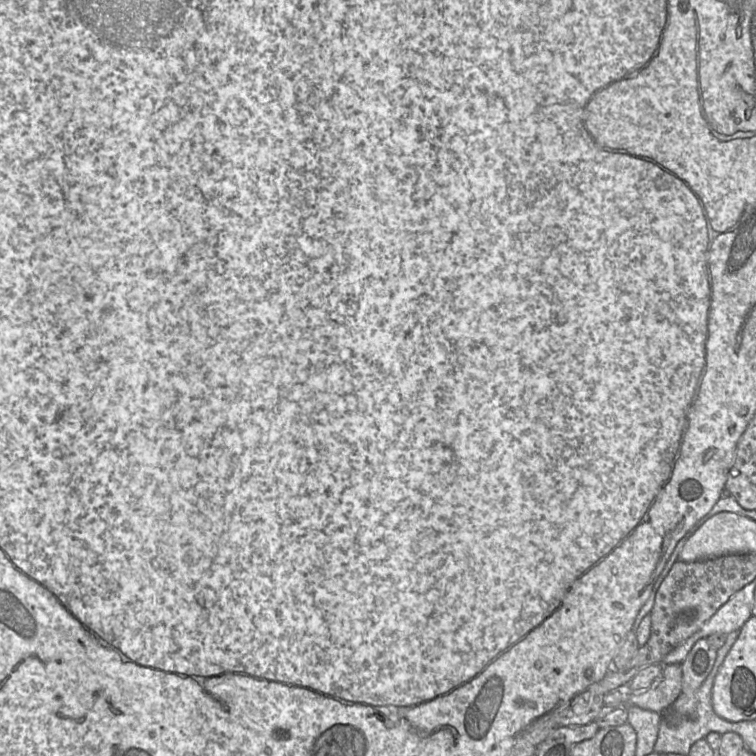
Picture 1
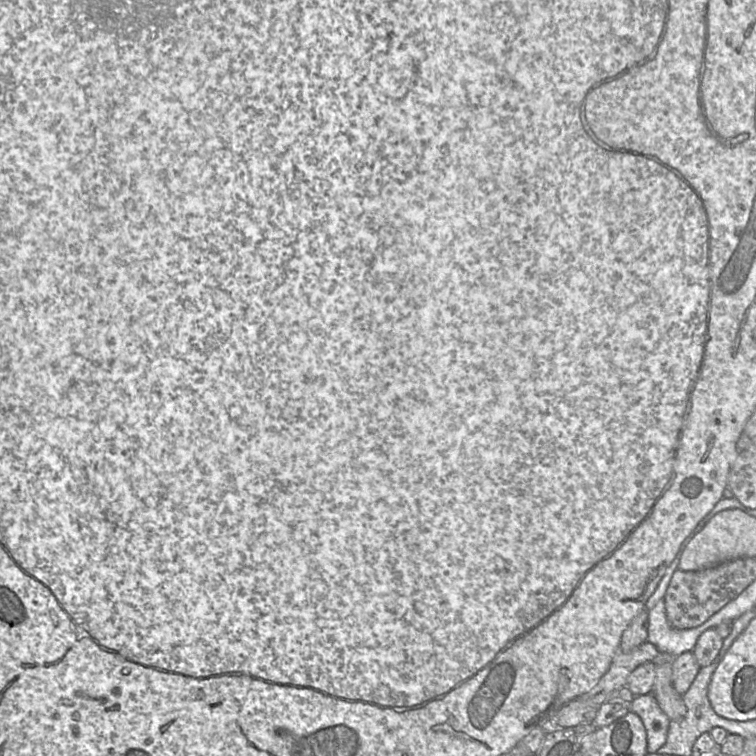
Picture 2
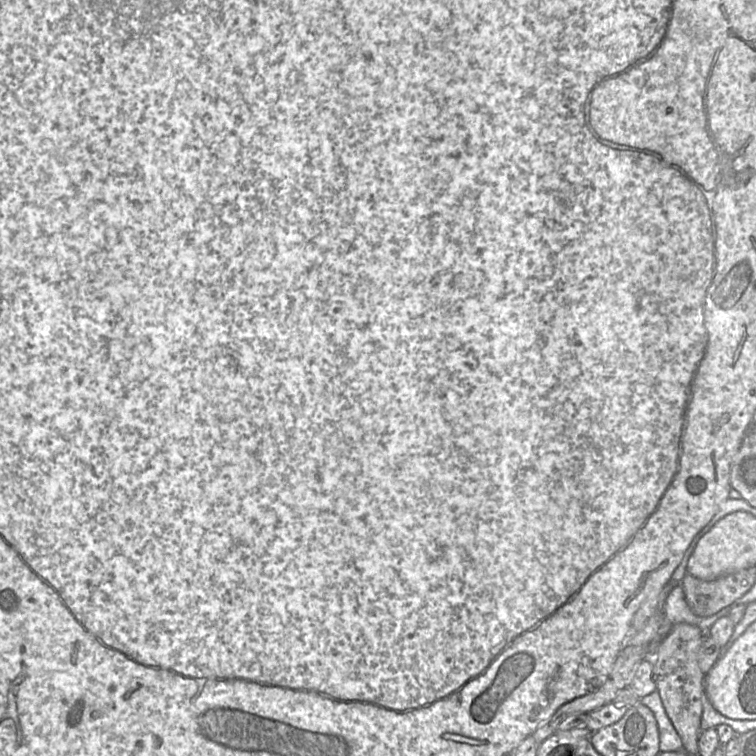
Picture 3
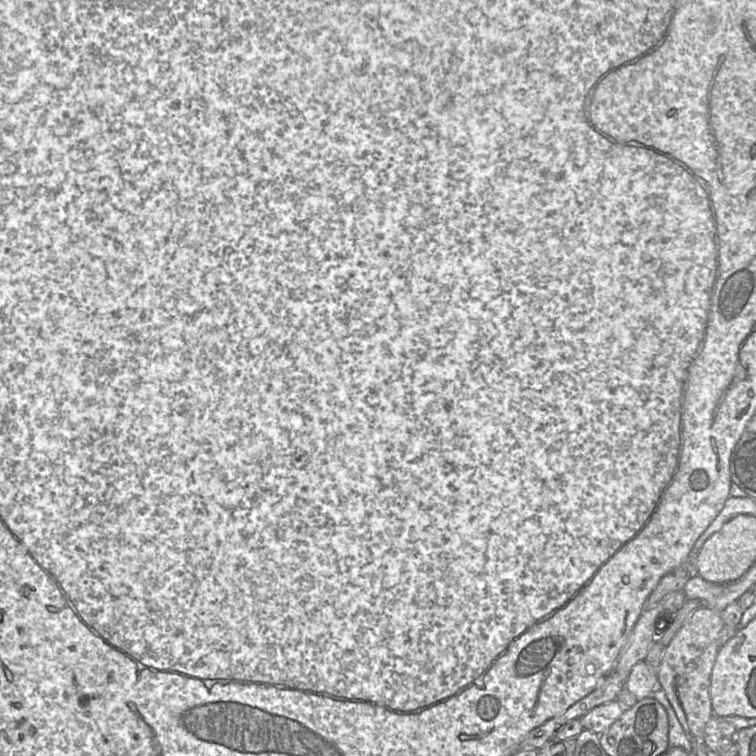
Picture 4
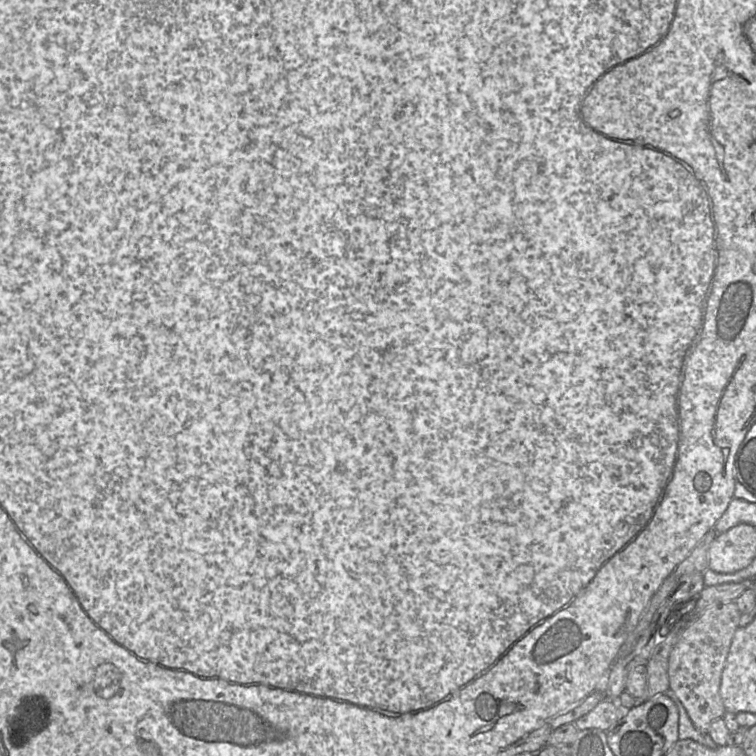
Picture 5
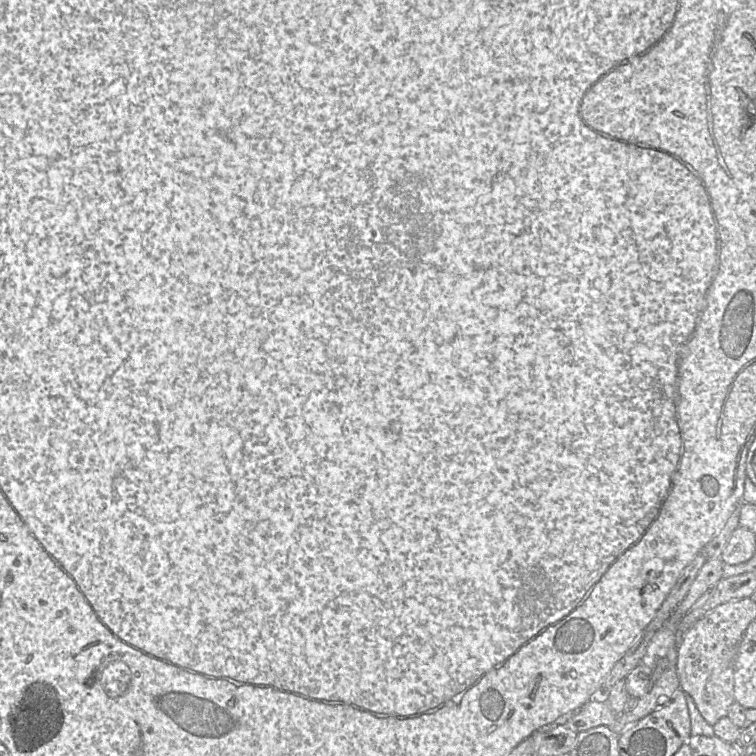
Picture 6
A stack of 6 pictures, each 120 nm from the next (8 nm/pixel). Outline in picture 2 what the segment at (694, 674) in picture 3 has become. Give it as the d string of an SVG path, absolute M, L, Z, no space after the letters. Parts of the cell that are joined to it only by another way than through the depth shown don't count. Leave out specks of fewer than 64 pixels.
M658 654L651 662L656 666L656 676L652 694L658 705L670 720L680 720L686 713L687 708L680 695L673 686L672 664L675 657L669 654Z

